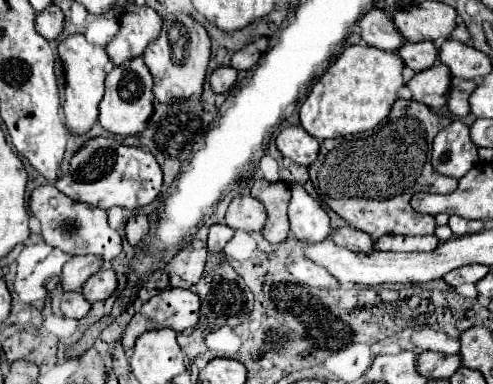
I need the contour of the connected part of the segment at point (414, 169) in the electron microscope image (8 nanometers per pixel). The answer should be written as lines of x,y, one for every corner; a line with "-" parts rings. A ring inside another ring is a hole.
399,99
393,105
389,119
385,119
385,123
379,123
375,129
357,135
347,135
345,139
323,141
317,161
309,167
309,175
319,199
351,227
369,233
373,239
379,239
381,235
431,235
435,231
435,217
415,213
409,201
419,191
451,193
457,189
457,179
437,175
429,163
433,137
451,121
451,117
437,115
427,105
415,99

